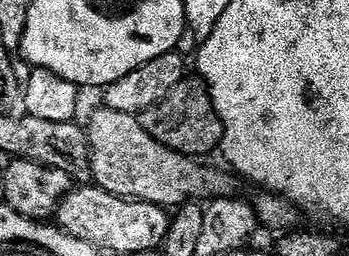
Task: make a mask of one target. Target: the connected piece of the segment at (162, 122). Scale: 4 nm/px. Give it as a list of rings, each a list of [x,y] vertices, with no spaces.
[[[186,78],[166,94],[158,104],[153,104],[139,114],[141,128],[163,146],[190,158],[202,158],[208,152],[218,151],[223,138],[223,122],[211,102],[209,88],[200,78]]]

